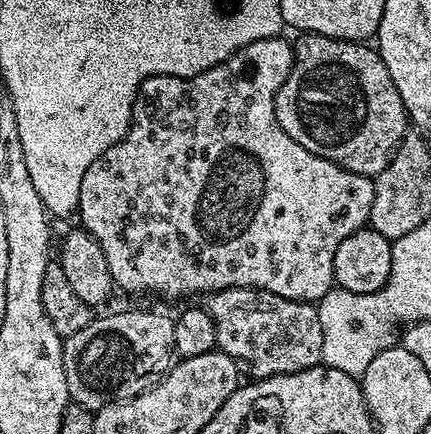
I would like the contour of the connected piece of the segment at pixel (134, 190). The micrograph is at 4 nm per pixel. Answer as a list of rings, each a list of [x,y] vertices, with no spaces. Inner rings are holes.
[[[279,35],[268,39],[256,39],[256,43],[248,43],[248,47],[240,47],[240,51],[236,51],[231,57],[224,59],[224,63],[220,63],[195,77],[146,77],[144,83],[140,83],[140,87],[134,93],[130,130],[126,132],[124,139],[120,139],[120,143],[108,147],[108,151],[104,151],[104,155],[100,155],[100,159],[96,159],[96,163],[92,163],[92,167],[88,167],[88,171],[84,171],[76,210],[76,217],[82,220],[79,221],[81,228],[90,233],[92,239],[96,239],[96,243],[100,243],[100,251],[104,251],[104,260],[108,263],[108,271],[112,271],[112,279],[119,290],[123,289],[126,293],[155,293],[158,297],[190,297],[193,293],[209,295],[215,293],[218,289],[263,289],[269,293],[280,295],[284,299],[317,303],[321,301],[327,291],[335,288],[334,260],[336,259],[336,247],[340,247],[340,243],[344,243],[344,239],[348,239],[348,235],[352,235],[357,229],[367,228],[372,211],[374,183],[369,177],[348,171],[320,155],[312,155],[312,151],[304,151],[304,147],[300,147],[300,143],[296,143],[296,139],[292,139],[292,135],[288,135],[288,131],[284,131],[284,127],[280,127],[280,123],[276,119],[276,95],[294,66],[293,44],[289,40],[286,42],[284,38],[285,36]]]

